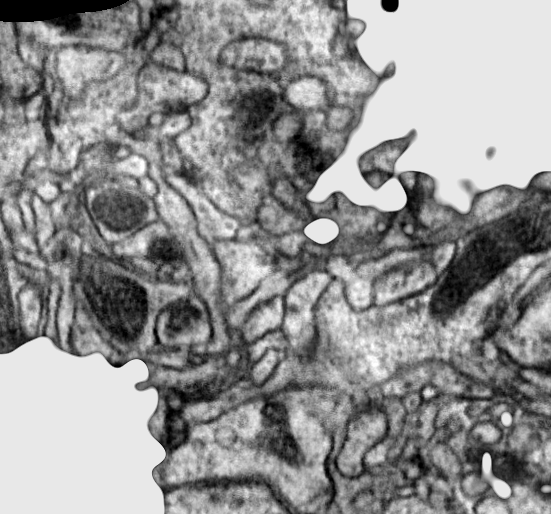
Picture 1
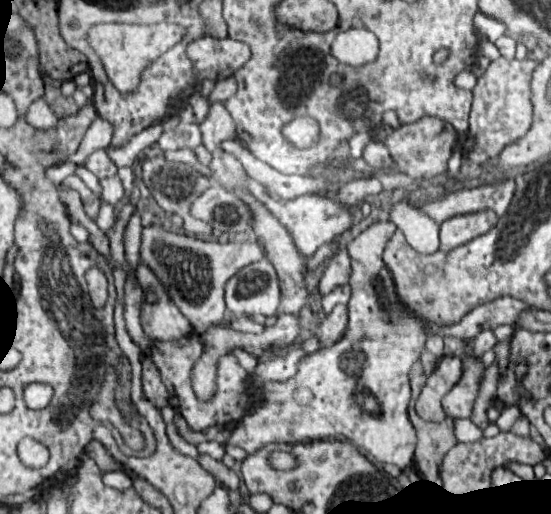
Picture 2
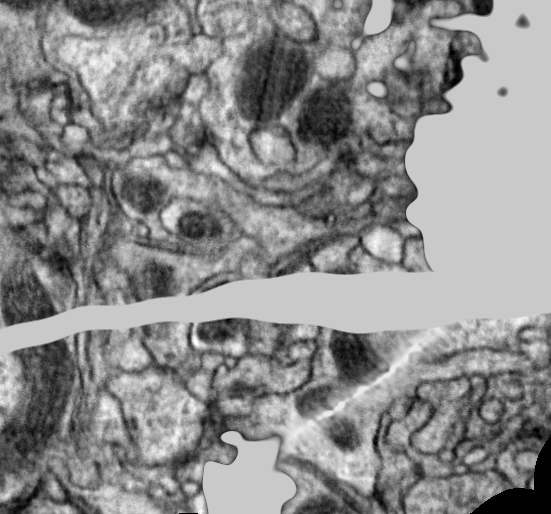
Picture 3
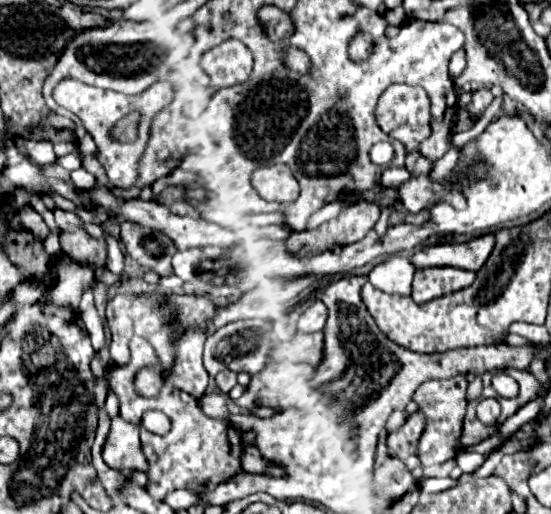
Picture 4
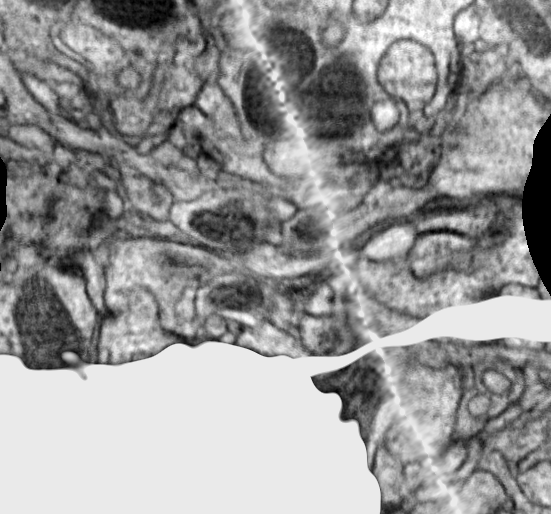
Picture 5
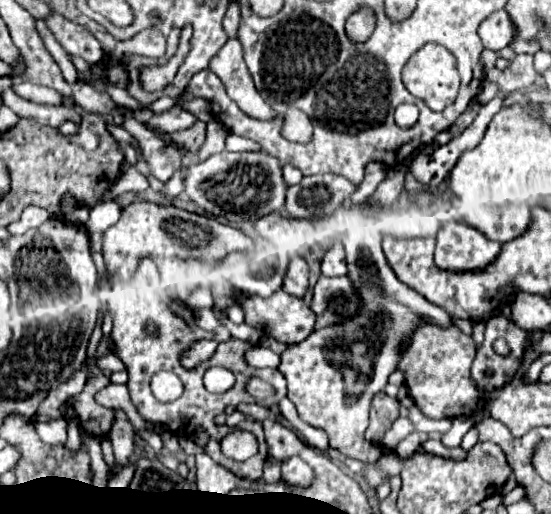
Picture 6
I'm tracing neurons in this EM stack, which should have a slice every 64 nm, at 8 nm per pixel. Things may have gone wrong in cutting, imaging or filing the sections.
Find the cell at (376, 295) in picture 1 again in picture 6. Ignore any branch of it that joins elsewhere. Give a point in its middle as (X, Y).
(458, 248)

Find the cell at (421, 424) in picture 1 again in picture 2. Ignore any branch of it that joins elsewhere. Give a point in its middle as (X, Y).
(502, 350)

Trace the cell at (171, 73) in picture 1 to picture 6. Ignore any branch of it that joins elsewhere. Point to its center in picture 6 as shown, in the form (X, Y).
(230, 24)

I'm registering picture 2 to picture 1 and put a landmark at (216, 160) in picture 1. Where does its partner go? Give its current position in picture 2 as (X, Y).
(267, 121)

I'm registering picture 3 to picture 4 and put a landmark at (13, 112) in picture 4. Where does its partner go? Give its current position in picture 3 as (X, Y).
(10, 66)

